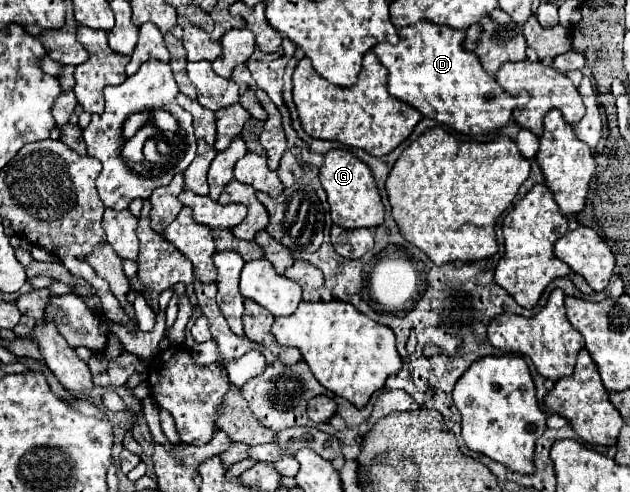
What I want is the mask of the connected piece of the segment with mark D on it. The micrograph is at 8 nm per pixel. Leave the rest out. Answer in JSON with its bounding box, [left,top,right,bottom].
[373,21,530,135]

